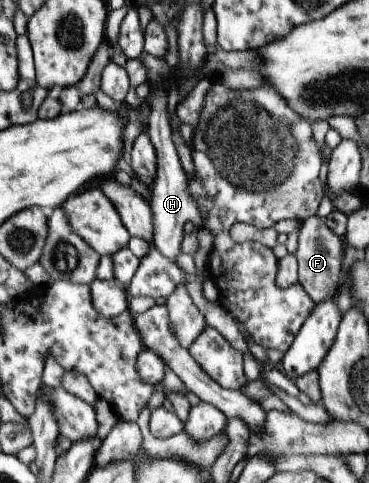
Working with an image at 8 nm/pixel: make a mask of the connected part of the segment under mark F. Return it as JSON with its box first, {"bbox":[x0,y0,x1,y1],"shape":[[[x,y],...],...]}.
{"bbox":[294,215,342,303],"shape":[[[313,215],[300,222],[297,230],[297,248],[294,256],[297,261],[297,284],[306,292],[312,303],[333,298],[339,291],[340,262],[342,261],[342,244],[339,237],[334,236],[326,228],[323,220]]]}

